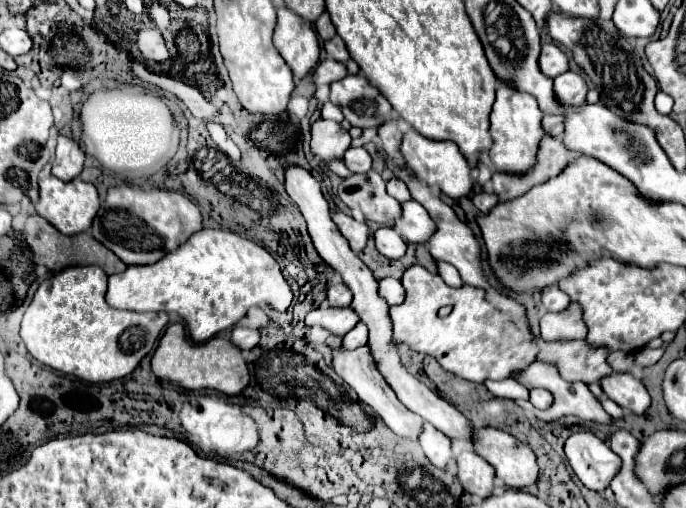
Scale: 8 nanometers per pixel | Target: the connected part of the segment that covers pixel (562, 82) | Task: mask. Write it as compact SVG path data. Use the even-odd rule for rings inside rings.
M567 71L555 77L555 95L559 101L567 101L567 105L583 105L587 91L589 87L579 73Z

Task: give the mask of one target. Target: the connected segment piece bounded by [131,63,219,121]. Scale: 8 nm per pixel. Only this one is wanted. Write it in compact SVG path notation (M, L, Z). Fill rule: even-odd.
M131 63L131 69L133 69L143 81L153 83L153 85L157 85L157 87L173 93L177 99L181 99L181 101L187 105L187 109L189 109L195 117L205 119L205 121L213 121L213 119L219 115L219 111L217 111L209 101L205 101L205 97L201 95L199 89L189 87L189 85L185 85L185 83L181 83L181 81L175 81L175 79L169 79L169 81L167 81L167 77L149 73L149 71L147 71L143 65L139 65L139 63ZM205 103L207 103L207 109L205 109Z

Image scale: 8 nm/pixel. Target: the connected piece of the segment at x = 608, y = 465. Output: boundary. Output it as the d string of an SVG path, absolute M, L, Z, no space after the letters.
M589 431L573 433L565 441L565 455L581 483L593 491L607 489L621 469L619 455L615 455L603 439Z

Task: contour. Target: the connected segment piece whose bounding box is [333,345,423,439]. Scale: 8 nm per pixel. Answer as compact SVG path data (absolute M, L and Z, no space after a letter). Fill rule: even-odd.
M369 345L365 347L359 347L359 349L353 349L353 351L347 351L343 347L339 347L335 353L333 353L333 369L335 373L351 387L355 389L355 393L359 395L359 399L369 405L383 421L385 425L401 435L401 437L409 437L409 439L417 439L417 435L421 433L421 427L423 427L423 419L419 415L415 415L413 411L409 411L405 405L401 405L401 401L397 399L395 391L387 385L387 381L383 379L383 375L377 371L377 365L369 353Z

